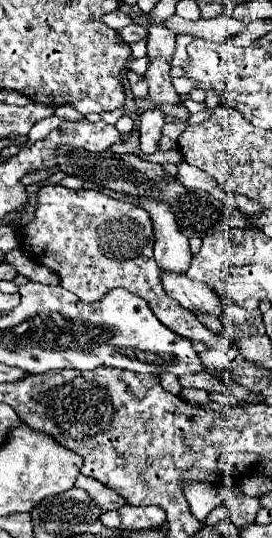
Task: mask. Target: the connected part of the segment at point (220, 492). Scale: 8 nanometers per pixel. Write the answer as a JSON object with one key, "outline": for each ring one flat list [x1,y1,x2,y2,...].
{"outline":[[187,483,185,489,185,499,191,507,191,513,199,519,199,521,205,521,207,513,219,505,224,504,227,501,228,495,232,495,234,492,231,487,220,484,213,485,213,483]]}

